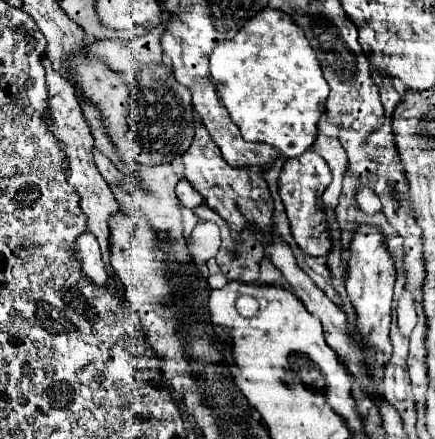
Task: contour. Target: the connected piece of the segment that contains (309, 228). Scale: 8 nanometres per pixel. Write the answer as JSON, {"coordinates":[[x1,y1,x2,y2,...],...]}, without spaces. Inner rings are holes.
{"coordinates":[[305,151,299,157,291,157,285,161,281,175,279,175,279,195,285,205,285,213,291,223,293,241,303,249,305,255,327,255,331,251,331,239,327,233,325,211,321,205,321,195,331,183,331,173,325,161,317,157,315,151],[315,193,317,193,317,207,315,207]]}

